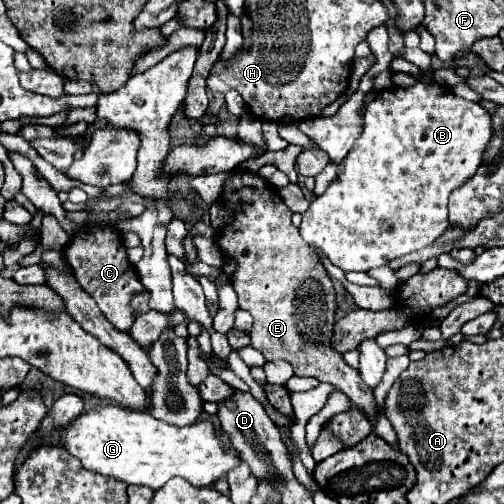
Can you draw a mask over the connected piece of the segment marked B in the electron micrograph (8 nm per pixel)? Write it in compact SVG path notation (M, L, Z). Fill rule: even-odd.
M415 83L411 87L389 87L383 89L381 93L375 95L375 99L367 105L365 117L363 117L363 131L359 135L359 139L353 143L351 151L345 157L345 169L331 181L331 185L327 187L327 191L311 201L309 209L303 213L303 221L301 221L301 237L307 245L313 245L317 249L321 249L327 259L337 265L339 269L343 269L345 273L349 271L367 271L373 267L381 267L387 265L391 259L397 259L401 255L407 255L411 251L423 249L427 245L431 245L439 235L443 235L447 231L447 199L451 195L451 191L455 187L463 187L463 183L467 183L467 179L471 179L471 175L475 175L475 171L479 169L479 163L483 163L483 151L487 149L491 137L493 137L493 123L491 123L491 113L487 109L483 109L479 103L467 101L457 97L449 87L445 85L425 85L425 83Z

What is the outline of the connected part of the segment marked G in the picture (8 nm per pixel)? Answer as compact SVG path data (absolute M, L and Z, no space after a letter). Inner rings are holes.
M103 403L81 413L63 427L59 439L63 449L77 457L85 469L151 489L163 487L171 477L183 477L195 487L213 485L213 481L239 465L239 455L223 451L221 439L209 421L175 427L153 419L147 411L127 411L117 403Z

